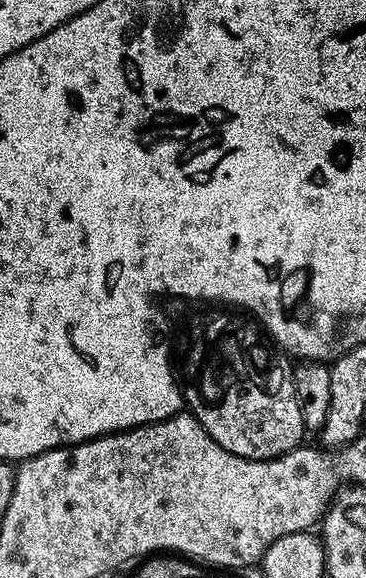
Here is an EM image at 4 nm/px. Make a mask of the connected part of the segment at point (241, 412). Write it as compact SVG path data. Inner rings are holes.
M290 375L275 376L272 383L248 383L248 387L230 393L222 409L205 409L198 422L213 441L224 447L224 451L249 461L283 457L303 444L300 403L296 399L294 378Z

